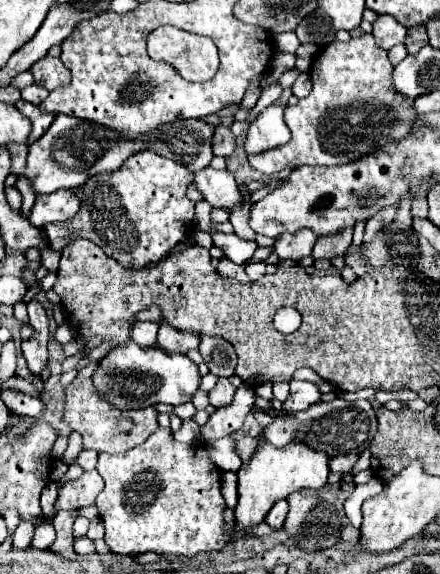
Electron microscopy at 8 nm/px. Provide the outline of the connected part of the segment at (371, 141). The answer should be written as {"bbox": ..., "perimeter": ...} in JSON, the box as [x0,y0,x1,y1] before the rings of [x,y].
{"bbox":[248,34,418,174],"perimeter":[[[362,34],[348,42],[332,42],[312,58],[312,92],[284,112],[292,132],[290,142],[282,148],[248,156],[250,166],[262,174],[298,166],[342,166],[386,148],[388,142],[402,140],[402,136],[418,128],[418,112],[410,96],[394,92],[392,72],[388,52],[376,46],[372,34]]]}

